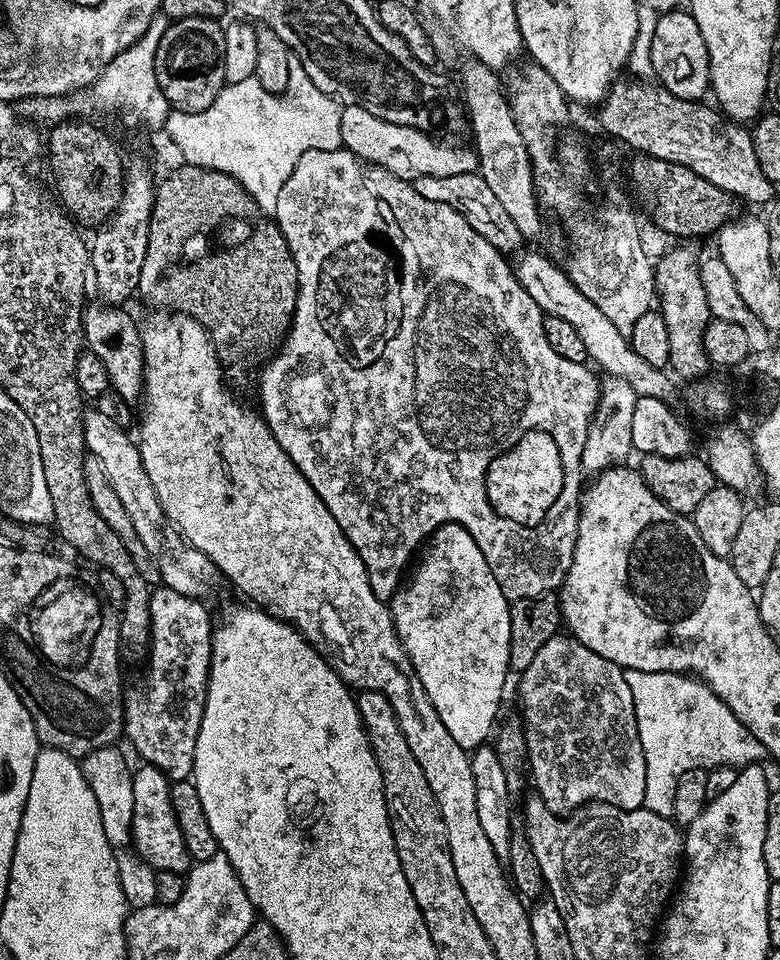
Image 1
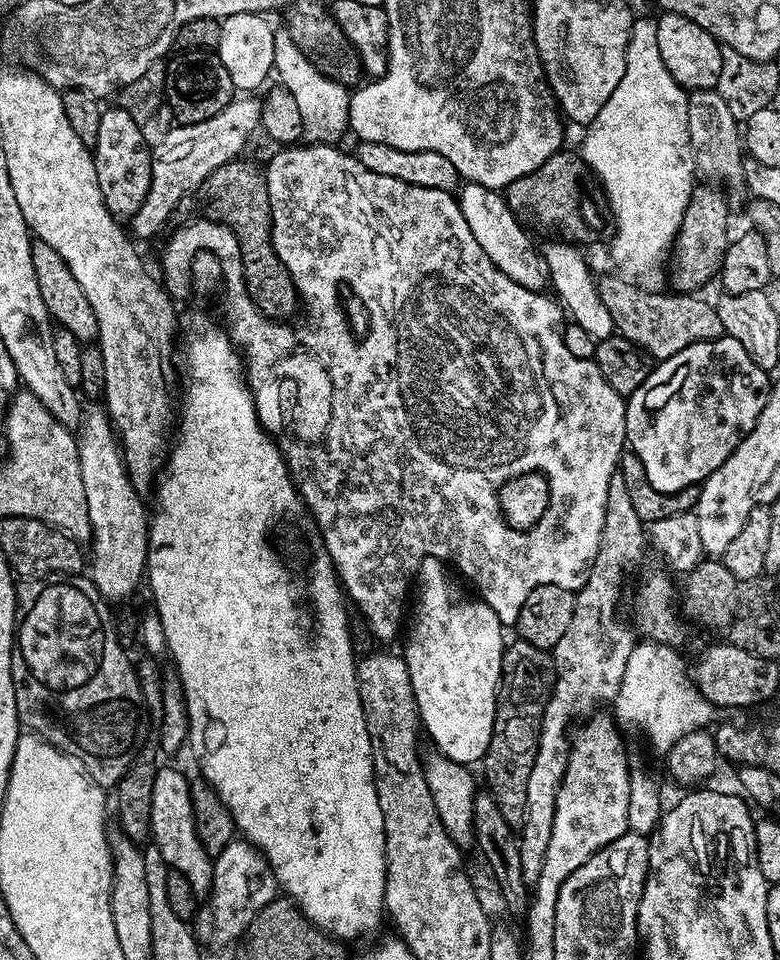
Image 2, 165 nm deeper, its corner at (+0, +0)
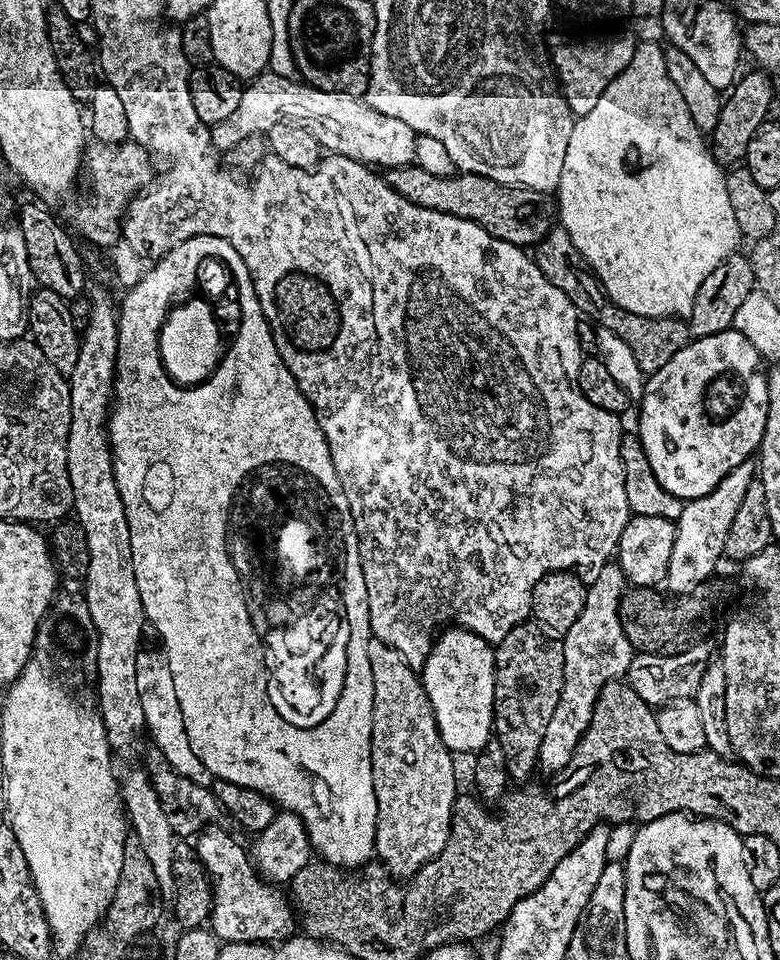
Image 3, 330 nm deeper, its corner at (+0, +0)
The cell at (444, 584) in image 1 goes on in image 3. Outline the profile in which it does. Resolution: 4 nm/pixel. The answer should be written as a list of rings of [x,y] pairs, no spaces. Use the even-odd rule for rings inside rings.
[[[455,626],[439,635],[423,666],[422,679],[440,737],[449,752],[475,754],[484,749],[488,740],[493,739],[495,677],[496,653],[487,640],[466,628]]]

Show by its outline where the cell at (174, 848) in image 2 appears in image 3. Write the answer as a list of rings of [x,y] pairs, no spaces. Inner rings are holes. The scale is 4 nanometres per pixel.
[[[208,826],[194,840],[198,858],[212,878],[210,931],[224,944],[271,944],[289,939],[298,928],[289,897],[262,879],[249,849],[220,827],[224,826]]]

